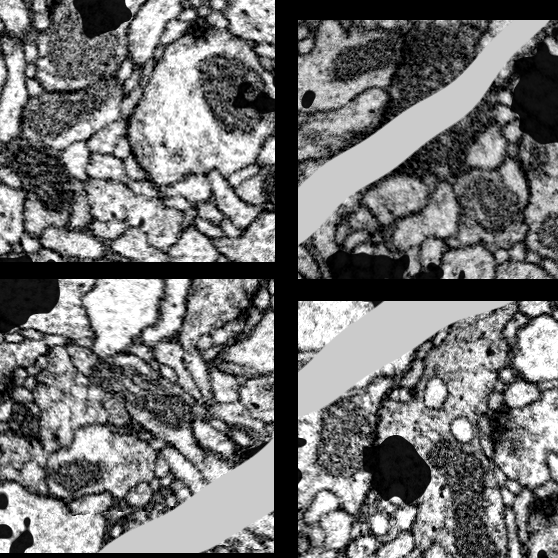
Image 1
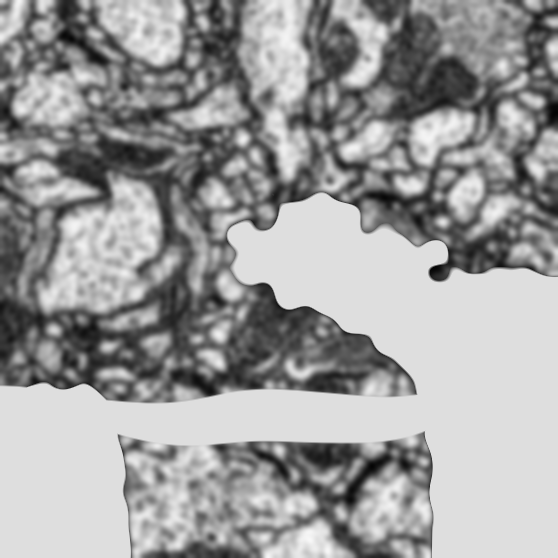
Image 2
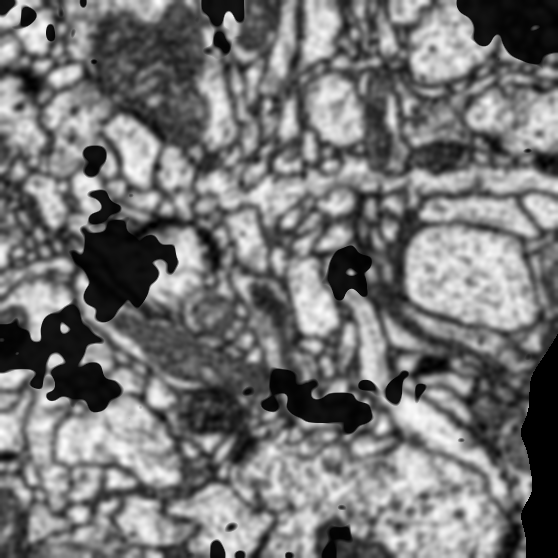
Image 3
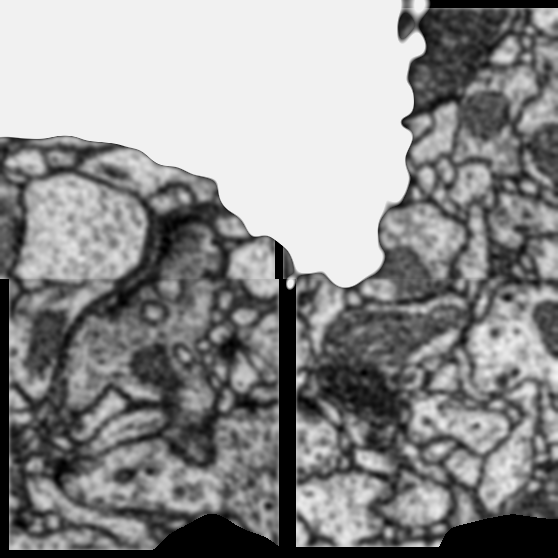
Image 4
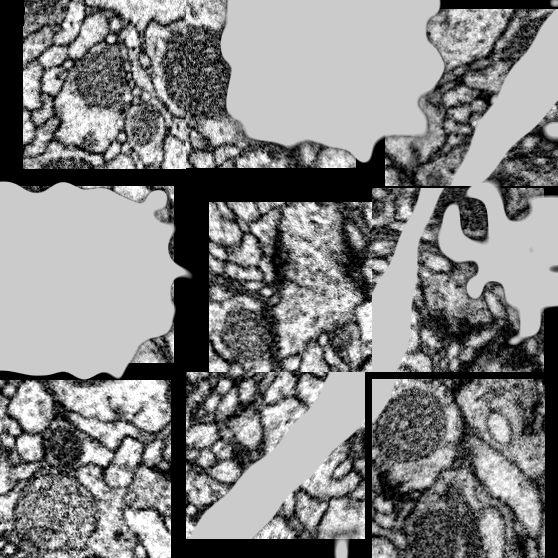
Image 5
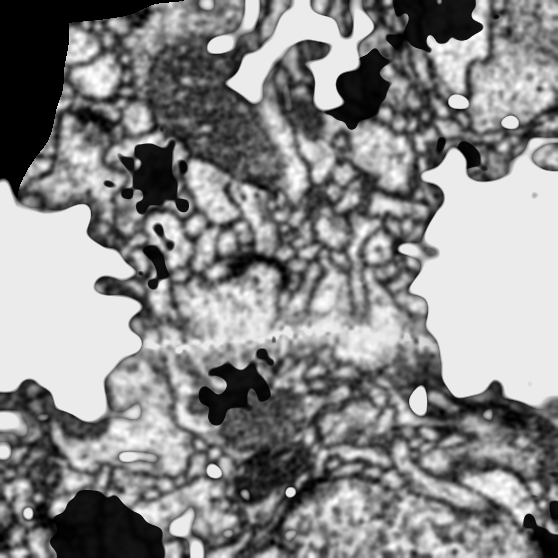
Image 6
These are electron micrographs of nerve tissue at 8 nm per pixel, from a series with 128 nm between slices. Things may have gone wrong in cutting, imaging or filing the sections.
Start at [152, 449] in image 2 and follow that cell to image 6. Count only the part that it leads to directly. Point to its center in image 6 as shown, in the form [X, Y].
[390, 479]

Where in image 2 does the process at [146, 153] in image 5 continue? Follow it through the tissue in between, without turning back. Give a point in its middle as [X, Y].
[513, 125]

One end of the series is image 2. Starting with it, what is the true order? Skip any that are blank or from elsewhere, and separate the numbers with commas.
2, 3, 6, 4, 1, 5

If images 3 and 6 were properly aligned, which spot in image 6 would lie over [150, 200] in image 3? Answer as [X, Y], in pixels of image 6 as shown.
[225, 227]

